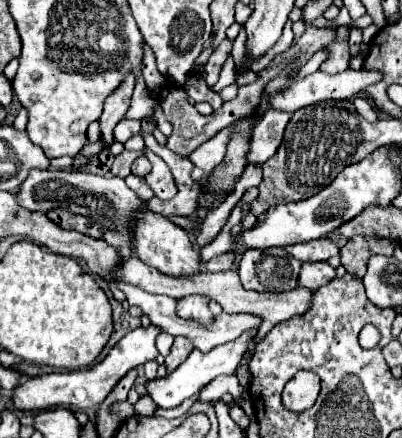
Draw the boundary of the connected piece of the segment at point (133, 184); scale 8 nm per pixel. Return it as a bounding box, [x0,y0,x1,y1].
[126,174,154,200]

